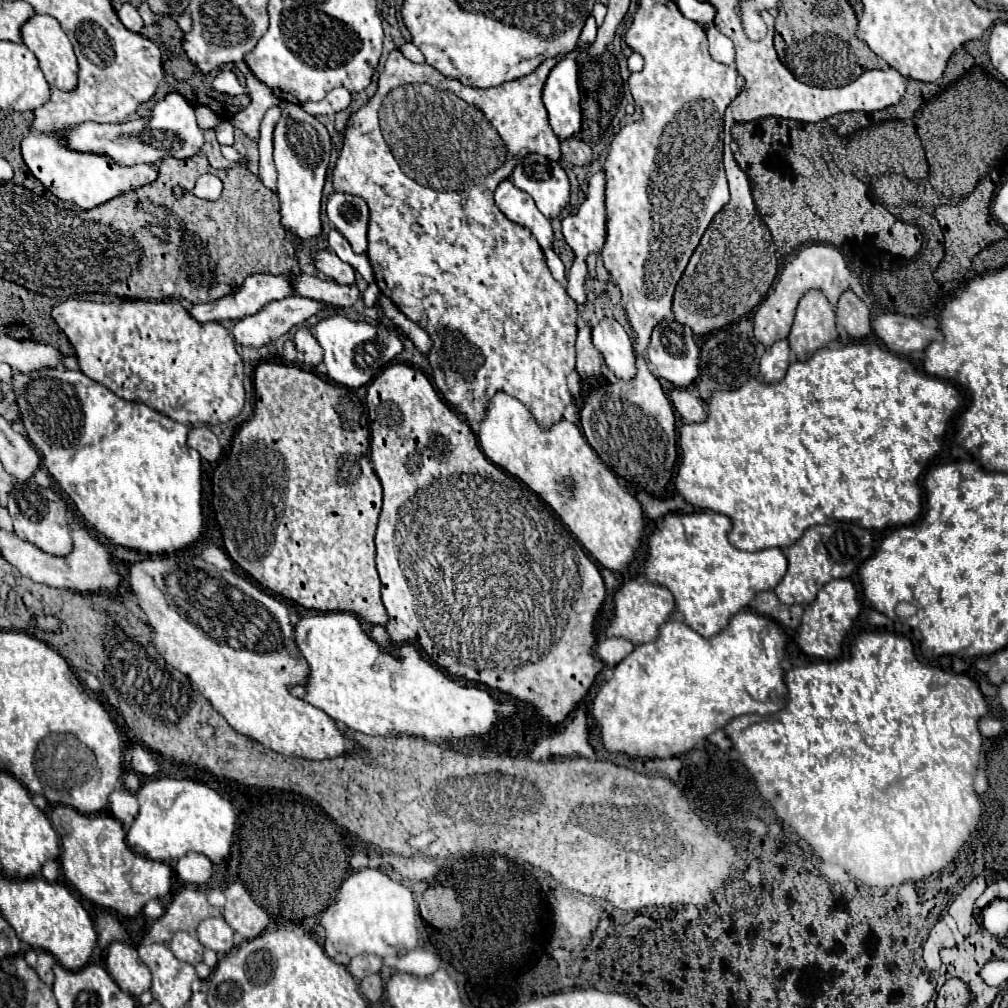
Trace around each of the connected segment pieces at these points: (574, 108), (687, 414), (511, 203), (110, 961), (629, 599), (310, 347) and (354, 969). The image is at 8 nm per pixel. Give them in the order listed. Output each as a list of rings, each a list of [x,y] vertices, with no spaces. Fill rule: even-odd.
[[[572,57],[560,61],[550,71],[544,85],[544,105],[558,139],[570,139],[580,133],[580,87],[576,61]]]
[[[672,389],[670,399],[684,423],[702,423],[706,419],[706,409],[702,399],[694,397],[688,389]]]
[[[504,179],[496,191],[494,191],[494,201],[496,207],[514,223],[528,227],[532,231],[532,235],[538,239],[542,249],[550,249],[552,241],[554,241],[554,231],[550,221],[538,211],[534,199],[520,191],[518,187],[514,187],[508,179]]]
[[[112,943],[108,947],[106,969],[118,987],[136,999],[152,985],[148,967],[140,961],[138,951],[126,943]]]
[[[632,579],[624,583],[618,593],[614,595],[614,619],[606,627],[608,637],[624,637],[636,645],[648,643],[656,639],[658,629],[662,623],[668,621],[670,613],[676,611],[674,595],[662,587],[662,585],[652,585],[650,581],[644,579]]]
[[[302,327],[302,329],[298,329],[296,333],[294,333],[294,345],[296,345],[296,351],[300,353],[300,357],[302,357],[302,363],[306,365],[306,367],[312,367],[312,365],[318,365],[318,363],[322,363],[322,347],[318,345],[318,341],[310,335],[310,331],[306,329],[306,327]]]
[[[358,955],[350,961],[348,965],[348,971],[356,977],[356,979],[364,979],[372,973],[380,973],[380,967],[382,967],[382,959],[376,957],[376,955]]]

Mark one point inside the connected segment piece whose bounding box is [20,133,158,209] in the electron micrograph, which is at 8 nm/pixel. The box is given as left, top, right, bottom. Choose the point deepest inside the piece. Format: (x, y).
(86, 180)

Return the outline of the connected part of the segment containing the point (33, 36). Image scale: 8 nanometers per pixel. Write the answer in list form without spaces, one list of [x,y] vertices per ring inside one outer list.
[[[36,13],[22,27],[22,37],[24,37],[24,45],[38,57],[40,69],[42,69],[46,81],[60,91],[74,91],[78,85],[78,61],[74,55],[74,47],[72,47],[70,39],[66,37],[66,33],[62,31],[62,27],[58,25],[58,21],[54,17]]]

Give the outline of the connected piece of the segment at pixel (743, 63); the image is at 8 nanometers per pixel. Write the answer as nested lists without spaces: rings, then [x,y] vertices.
[[[768,11],[760,13],[762,19],[768,25],[768,35],[760,41],[752,41],[746,37],[744,31],[720,31],[722,35],[730,37],[736,47],[736,71],[744,77],[746,85],[740,91],[740,95],[728,105],[726,109],[726,135],[728,129],[734,123],[752,123],[760,121],[766,117],[778,117],[778,119],[794,119],[802,123],[818,123],[824,121],[832,115],[846,113],[846,111],[858,111],[866,109],[870,111],[880,111],[886,107],[896,105],[906,89],[906,79],[894,71],[866,71],[862,73],[856,81],[852,81],[846,87],[836,87],[836,89],[822,89],[822,87],[812,87],[806,83],[800,83],[778,59],[776,49],[774,49],[774,17]]]

